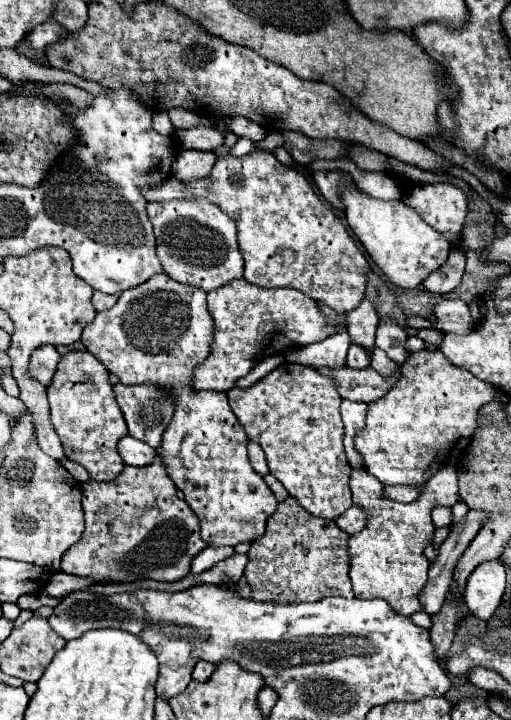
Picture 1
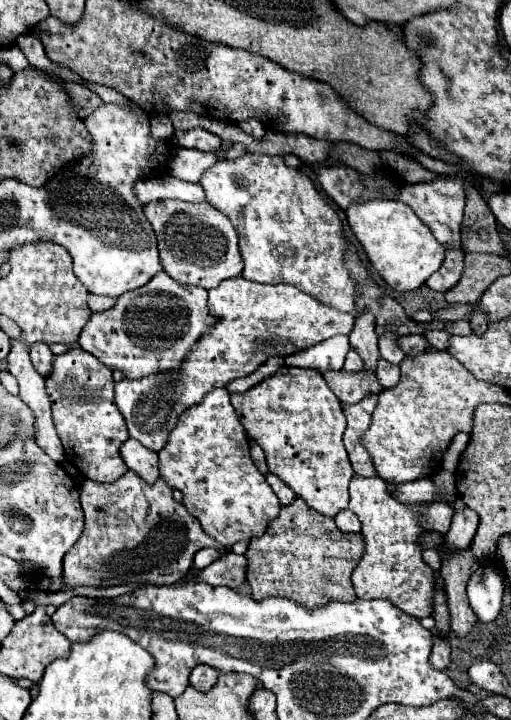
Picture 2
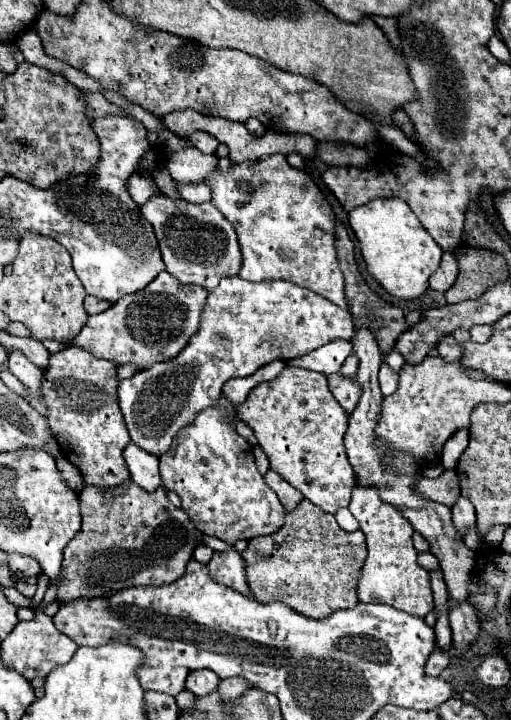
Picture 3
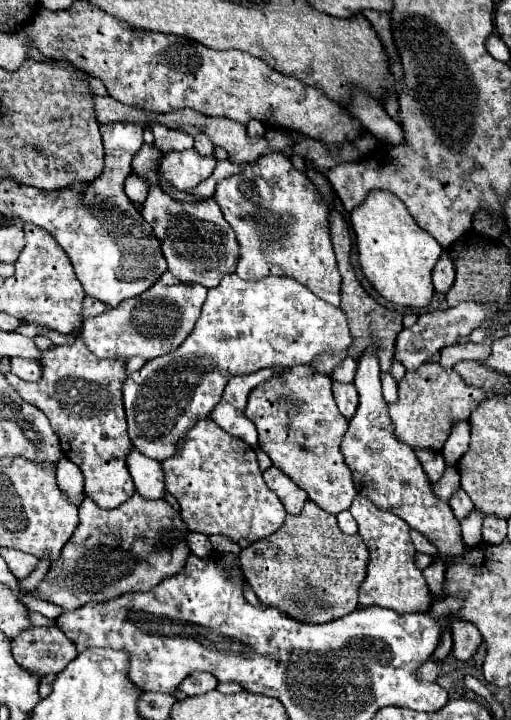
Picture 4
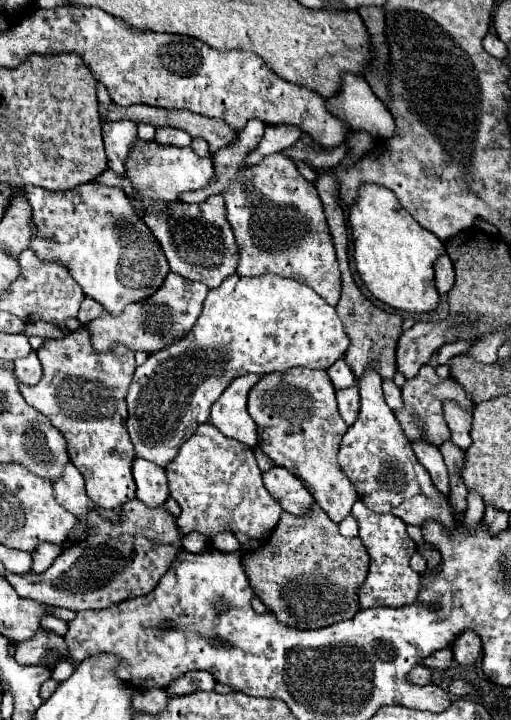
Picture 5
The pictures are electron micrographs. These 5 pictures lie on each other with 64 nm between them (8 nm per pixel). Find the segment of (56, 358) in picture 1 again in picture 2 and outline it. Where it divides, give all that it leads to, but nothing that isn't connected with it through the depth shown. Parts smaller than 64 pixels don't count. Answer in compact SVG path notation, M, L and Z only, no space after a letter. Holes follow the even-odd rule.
M34 344L30 348L30 360L32 360L36 372L40 376L44 376L44 378L48 378L52 374L52 360L54 358L56 356L52 354L52 350L50 350L48 344Z

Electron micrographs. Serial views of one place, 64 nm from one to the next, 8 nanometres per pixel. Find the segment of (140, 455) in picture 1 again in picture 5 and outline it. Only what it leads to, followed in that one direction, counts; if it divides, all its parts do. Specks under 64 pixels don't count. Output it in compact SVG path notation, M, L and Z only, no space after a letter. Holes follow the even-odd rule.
M136 456L132 464L132 474L136 480L138 500L142 500L148 506L162 506L166 502L170 492L168 492L164 468Z

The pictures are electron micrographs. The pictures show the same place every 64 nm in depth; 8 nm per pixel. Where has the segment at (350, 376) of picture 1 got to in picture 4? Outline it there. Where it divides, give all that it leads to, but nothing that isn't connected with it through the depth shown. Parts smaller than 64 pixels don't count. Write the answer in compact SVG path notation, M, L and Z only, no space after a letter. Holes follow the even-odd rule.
M332 380L332 392L334 400L338 404L338 410L350 420L358 406L358 390L354 384L342 384L338 380Z

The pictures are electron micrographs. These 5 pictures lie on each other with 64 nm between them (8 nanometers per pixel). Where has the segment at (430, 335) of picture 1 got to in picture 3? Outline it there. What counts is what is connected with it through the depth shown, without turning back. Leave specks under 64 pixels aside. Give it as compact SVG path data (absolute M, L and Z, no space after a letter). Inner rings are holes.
M442 336L442 340L438 342L436 350L440 352L440 356L448 362L454 362L454 360L460 360L460 344L454 340L454 336Z

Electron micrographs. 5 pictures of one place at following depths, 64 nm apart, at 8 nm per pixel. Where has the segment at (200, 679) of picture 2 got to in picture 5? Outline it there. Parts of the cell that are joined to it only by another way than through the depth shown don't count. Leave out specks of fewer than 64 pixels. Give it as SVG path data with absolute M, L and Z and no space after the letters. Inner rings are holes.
M198 670L198 672L184 674L180 680L174 680L172 688L168 688L166 692L174 694L174 696L186 696L196 690L214 690L214 686L216 686L214 676L210 672Z

